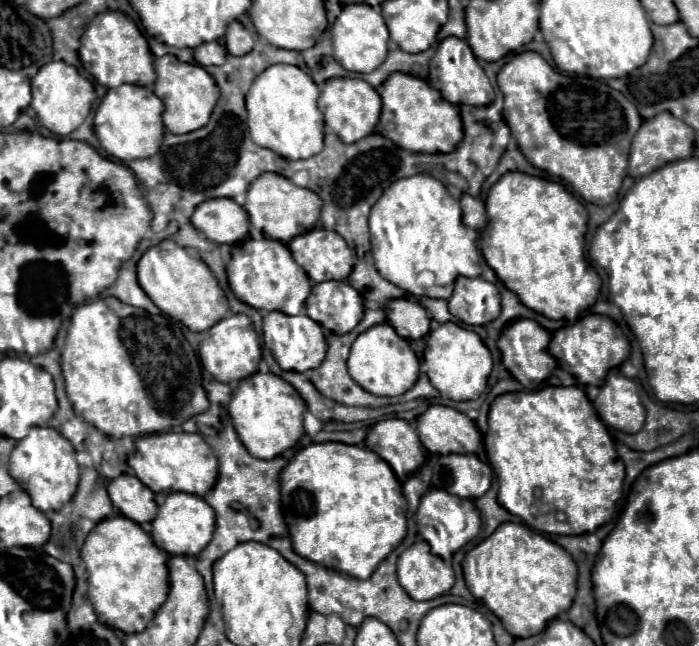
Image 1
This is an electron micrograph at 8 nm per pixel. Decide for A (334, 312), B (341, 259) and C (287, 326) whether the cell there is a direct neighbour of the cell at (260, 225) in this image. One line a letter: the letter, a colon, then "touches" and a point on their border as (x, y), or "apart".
A: apart
B: touches (303, 233)
C: apart

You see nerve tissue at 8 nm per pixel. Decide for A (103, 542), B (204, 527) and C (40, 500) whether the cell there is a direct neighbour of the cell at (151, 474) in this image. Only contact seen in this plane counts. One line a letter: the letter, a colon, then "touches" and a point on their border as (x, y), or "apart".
A: apart
B: touches (183, 492)
C: apart

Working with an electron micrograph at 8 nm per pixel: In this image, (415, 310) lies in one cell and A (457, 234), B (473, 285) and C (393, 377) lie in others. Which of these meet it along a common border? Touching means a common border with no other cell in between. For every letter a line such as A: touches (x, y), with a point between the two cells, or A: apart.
A: touches (411, 297)
B: apart
C: touches (396, 331)

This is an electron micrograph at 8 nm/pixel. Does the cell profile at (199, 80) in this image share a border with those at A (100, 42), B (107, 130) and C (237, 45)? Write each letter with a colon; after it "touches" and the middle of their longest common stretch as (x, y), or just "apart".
A: touches (155, 71)
B: touches (163, 109)
C: apart

